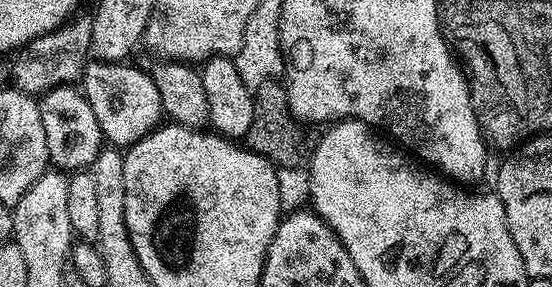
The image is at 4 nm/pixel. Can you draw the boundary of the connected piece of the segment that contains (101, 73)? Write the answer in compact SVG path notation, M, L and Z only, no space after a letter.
M91 59L80 79L81 91L92 106L92 114L96 114L96 122L100 122L103 137L123 150L153 132L164 120L160 92L151 73L130 66L126 62L109 64Z

